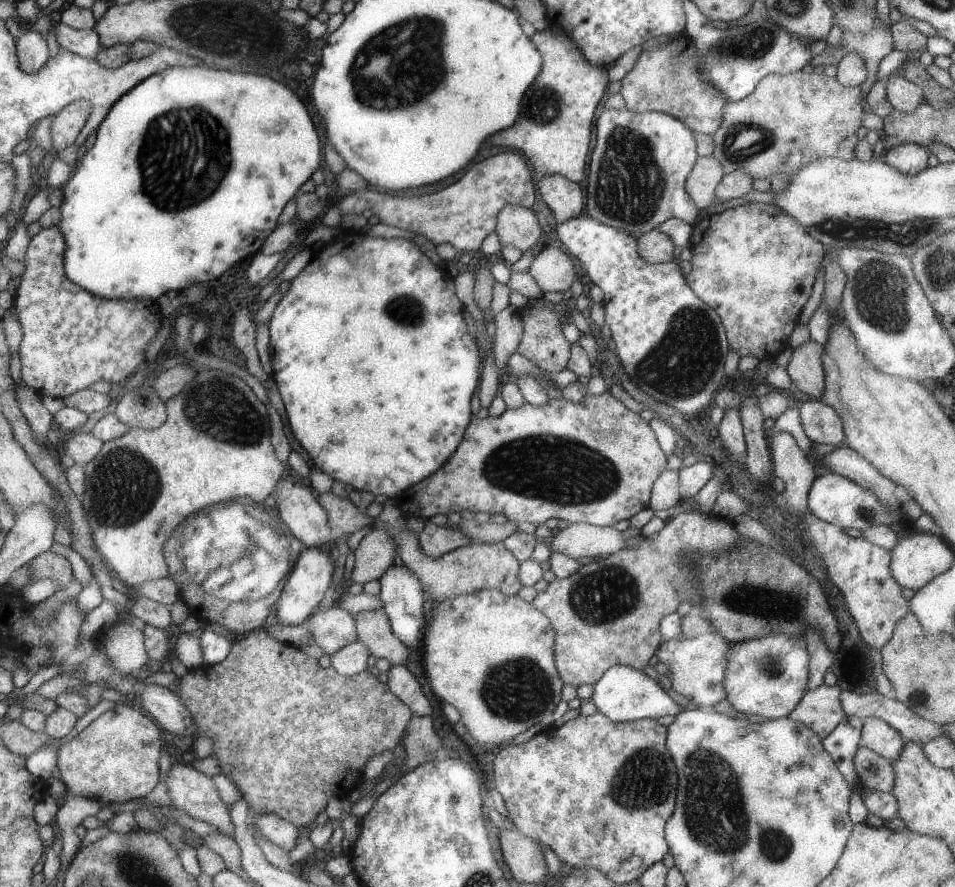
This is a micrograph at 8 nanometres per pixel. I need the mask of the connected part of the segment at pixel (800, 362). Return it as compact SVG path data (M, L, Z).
M807 340L793 350L786 368L795 385L794 391L808 394L814 401L820 401L825 392L826 371L822 354L824 345Z

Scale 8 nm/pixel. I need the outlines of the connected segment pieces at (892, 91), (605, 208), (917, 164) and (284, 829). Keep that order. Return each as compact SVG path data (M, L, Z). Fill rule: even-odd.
M891 74L886 79L886 98L894 110L910 113L925 102L925 93L906 77Z
M604 109L596 123L596 146L590 156L584 212L600 224L626 231L636 238L670 218L680 218L693 225L700 209L686 192L685 183L698 158L696 133L678 118L656 111Z
M904 143L886 149L885 162L906 176L916 176L927 167L930 152L924 146L914 143Z
M262 814L255 819L255 824L258 832L266 840L270 840L272 844L276 844L286 852L291 851L298 844L299 827L294 826L292 822L288 822L284 818L276 816L276 814Z

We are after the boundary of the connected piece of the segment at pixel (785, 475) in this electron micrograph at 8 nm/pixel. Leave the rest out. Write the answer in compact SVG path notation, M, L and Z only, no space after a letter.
M778 432L768 439L771 452L771 467L773 476L782 479L785 484L783 500L788 504L788 510L794 514L810 514L808 495L812 482L816 480L816 472L808 457L798 446L796 439L788 432Z

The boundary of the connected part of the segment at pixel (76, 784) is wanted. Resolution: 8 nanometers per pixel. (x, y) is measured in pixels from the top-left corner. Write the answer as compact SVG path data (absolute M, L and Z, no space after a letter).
M121 702L115 711L108 710L102 714L81 734L60 748L58 752L59 776L72 794L99 800L106 805L123 804L132 799L144 798L156 788L160 780L161 756L162 751L166 749L166 740L168 740L163 739L162 736L157 723L147 713L132 704Z

